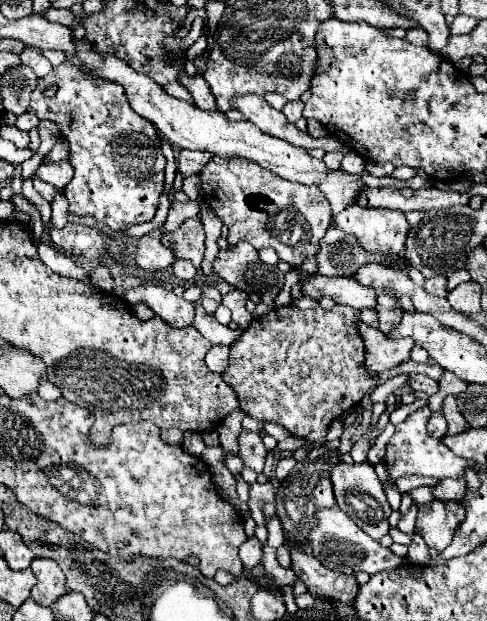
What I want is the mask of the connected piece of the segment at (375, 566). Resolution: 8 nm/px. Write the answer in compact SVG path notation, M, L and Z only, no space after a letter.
M338 507L316 511L316 517L320 523L310 533L310 547L312 547L314 557L318 561L322 561L326 567L330 567L332 571L340 571L346 575L364 571L368 575L376 575L380 571L392 571L406 563L406 557L392 553L390 549L386 549L378 541L374 541L370 535L360 531L360 527L356 523L352 523L352 519Z

